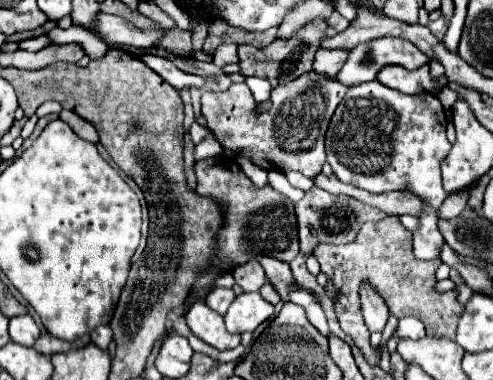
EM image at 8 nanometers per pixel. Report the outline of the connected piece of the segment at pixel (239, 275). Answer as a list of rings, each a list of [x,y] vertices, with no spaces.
[[[252,259],[252,261],[248,261],[246,265],[234,269],[232,275],[234,275],[236,283],[238,283],[244,291],[258,291],[258,289],[266,283],[264,269],[262,269],[262,265],[260,265],[256,259]]]

